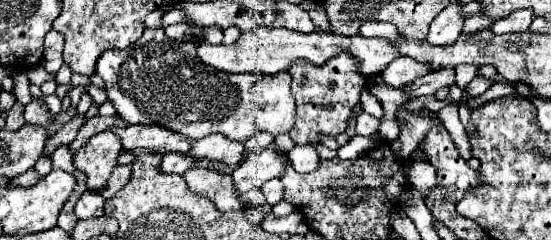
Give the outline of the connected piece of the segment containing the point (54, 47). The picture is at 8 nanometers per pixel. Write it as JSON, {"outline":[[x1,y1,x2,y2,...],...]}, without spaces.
{"outline":[[52,29,46,35,46,47,44,47,44,69,48,73,58,73,60,65,62,65,62,43,64,39]]}

